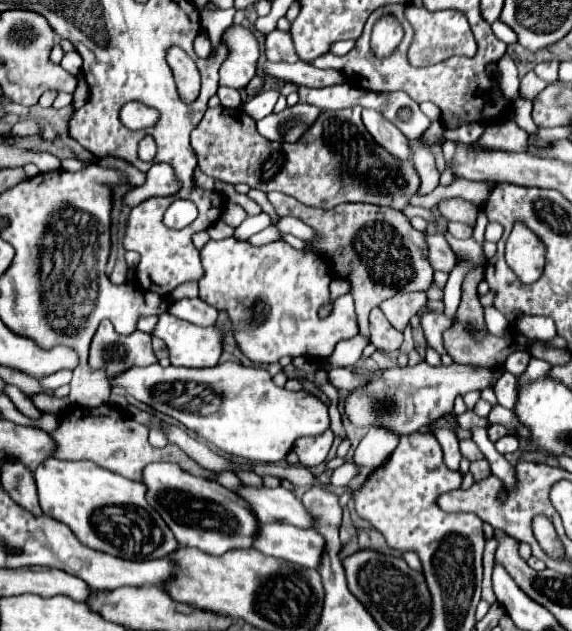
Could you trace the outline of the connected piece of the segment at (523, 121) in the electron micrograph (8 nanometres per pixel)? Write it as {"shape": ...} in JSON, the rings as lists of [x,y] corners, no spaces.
{"shape":[[[518,95],[518,99],[516,99],[514,105],[512,105],[512,115],[510,115],[510,117],[512,117],[524,131],[528,131],[530,135],[536,135],[538,127],[534,125],[534,121],[532,121],[532,117],[530,117],[530,111],[532,111],[532,101]]]}

